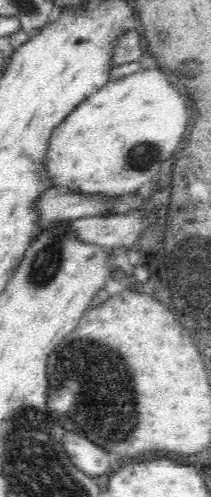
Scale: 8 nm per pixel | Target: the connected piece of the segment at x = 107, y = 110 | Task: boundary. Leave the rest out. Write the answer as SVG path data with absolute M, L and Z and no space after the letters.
M141 70L141 72L135 72L131 76L121 78L121 80L110 80L105 83L103 88L95 91L91 94L83 103L79 103L63 122L51 132L51 138L49 138L49 144L47 144L47 152L45 154L45 165L47 165L47 174L50 175L52 181L52 187L63 186L64 189L75 191L75 193L87 195L87 197L101 195L104 197L120 197L121 195L130 195L131 193L139 193L139 189L143 184L153 180L153 176L157 176L157 173L161 170L163 162L169 160L174 156L174 153L181 144L181 138L187 130L187 110L185 110L185 100L181 98L181 94L169 84L167 76L161 72L161 70Z

